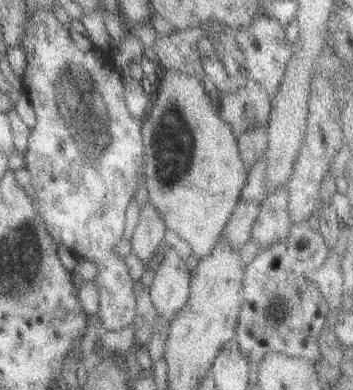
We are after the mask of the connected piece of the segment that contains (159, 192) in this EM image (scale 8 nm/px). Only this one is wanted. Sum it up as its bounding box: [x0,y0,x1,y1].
[140,70,245,260]

